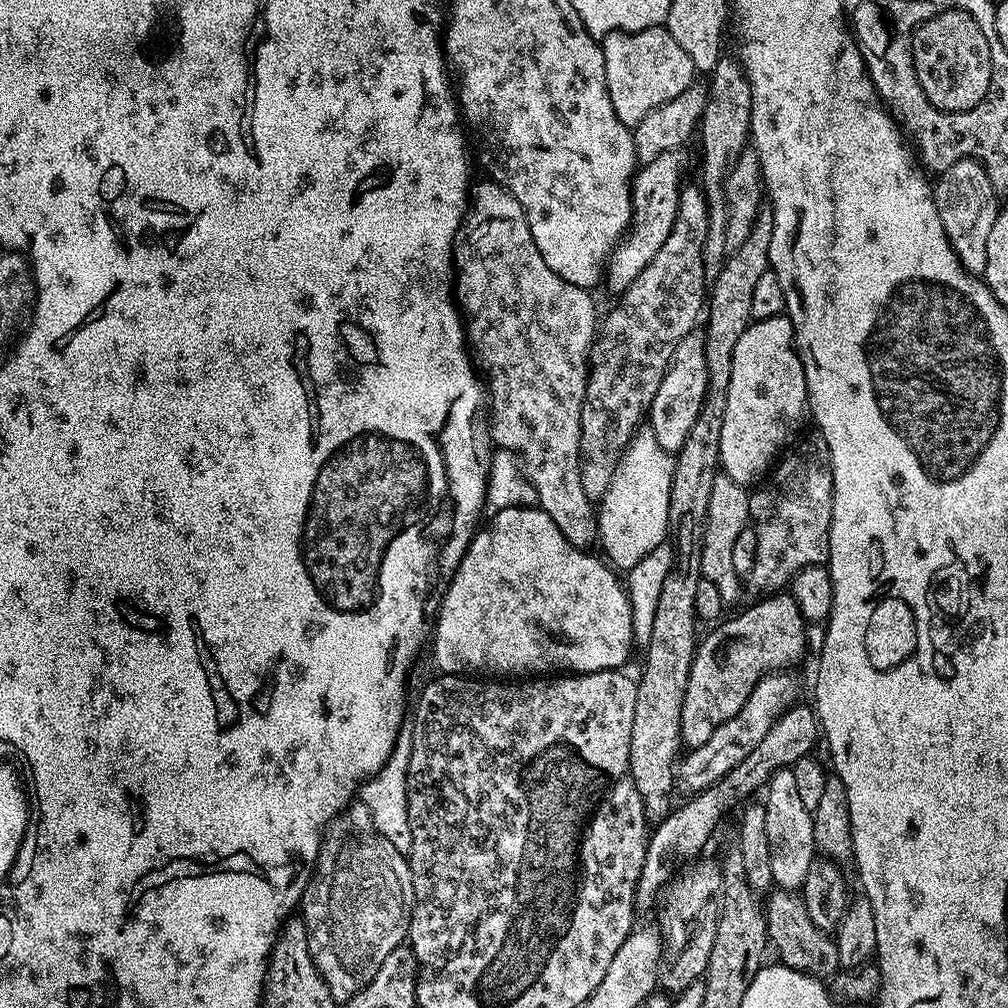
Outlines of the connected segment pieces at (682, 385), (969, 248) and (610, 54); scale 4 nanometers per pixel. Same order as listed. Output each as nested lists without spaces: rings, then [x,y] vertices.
[[[693,330],[686,334],[686,338],[682,338],[682,342],[678,342],[670,366],[662,378],[662,386],[658,386],[658,394],[654,394],[654,402],[650,409],[650,431],[656,435],[660,448],[665,452],[679,452],[694,426],[697,413],[702,410],[704,395],[708,390],[704,337],[703,331]]]
[[[972,157],[957,161],[941,173],[933,189],[935,206],[946,230],[952,249],[958,254],[965,269],[972,275],[983,275],[986,266],[986,247],[1000,209],[996,187],[982,162]]]
[[[663,25],[636,32],[611,32],[603,37],[601,48],[606,61],[606,82],[611,102],[614,103],[614,110],[619,120],[628,127],[635,127],[650,110],[684,93],[695,81],[693,60]]]

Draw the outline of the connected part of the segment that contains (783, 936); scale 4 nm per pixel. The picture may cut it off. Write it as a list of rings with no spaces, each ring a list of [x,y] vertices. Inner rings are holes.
[[[776,890],[767,897],[766,919],[771,947],[776,948],[779,963],[799,972],[807,972],[817,980],[827,981],[841,971],[838,946],[829,933],[818,930],[804,905],[803,895]],[[768,900],[768,904],[767,904]]]

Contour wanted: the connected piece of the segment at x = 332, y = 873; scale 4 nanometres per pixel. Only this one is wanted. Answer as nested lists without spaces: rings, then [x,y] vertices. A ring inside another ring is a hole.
[[[353,802],[340,815],[335,816],[331,824],[328,825],[320,846],[318,872],[319,868],[320,881],[317,884],[315,881],[314,887],[305,895],[302,901],[302,909],[304,908],[302,919],[308,927],[308,949],[314,958],[316,969],[322,974],[322,978],[326,982],[326,986],[336,1000],[337,1005],[342,1006],[347,1000],[354,998],[354,994],[358,994],[358,990],[366,987],[370,982],[370,978],[374,978],[374,974],[378,974],[378,966],[382,966],[386,954],[390,954],[393,948],[401,947],[407,941],[408,927],[412,921],[412,908],[416,905],[414,882],[412,881],[412,867],[408,865],[408,857],[405,853],[394,850],[394,842],[389,842],[386,838],[382,838],[382,834],[378,834],[378,826],[374,826],[374,818],[370,818],[368,807],[363,802]]]

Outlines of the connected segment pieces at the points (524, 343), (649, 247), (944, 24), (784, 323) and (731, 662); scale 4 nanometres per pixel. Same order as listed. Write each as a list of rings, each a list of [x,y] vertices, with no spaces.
[[[484,178],[481,184],[473,183],[470,188],[470,207],[464,217],[464,223],[457,235],[454,245],[454,300],[459,311],[466,317],[466,340],[470,345],[471,355],[481,373],[488,372],[486,392],[492,395],[492,420],[490,416],[490,436],[497,449],[520,452],[524,459],[524,472],[530,483],[536,487],[539,507],[562,530],[562,534],[576,548],[591,549],[598,540],[598,512],[594,501],[586,498],[586,490],[582,490],[582,474],[580,473],[580,415],[584,405],[584,395],[588,385],[590,371],[590,353],[598,336],[598,316],[596,320],[596,304],[592,301],[593,293],[587,288],[579,288],[562,278],[546,262],[534,240],[530,222],[518,198],[509,192],[503,184],[491,178]]]
[[[677,150],[658,154],[654,162],[643,165],[634,177],[632,188],[632,222],[630,231],[612,250],[606,261],[606,280],[608,288],[616,294],[624,293],[633,282],[650,266],[654,254],[662,250],[662,242],[670,238],[670,230],[674,230],[676,215],[680,202],[680,189],[685,183],[684,175],[688,172],[687,151]]]
[[[943,10],[921,23],[914,31],[913,58],[918,82],[936,109],[967,112],[987,96],[993,70],[991,46],[975,18],[964,10]]]
[[[787,315],[753,320],[742,338],[738,338],[738,346],[734,346],[734,370],[730,374],[726,398],[726,418],[722,418],[720,468],[723,475],[729,476],[736,484],[755,485],[769,471],[773,461],[785,451],[789,443],[787,440],[799,430],[800,423],[804,416],[806,420],[809,412],[806,374],[796,346],[796,329],[792,327],[792,321]]]
[[[781,590],[757,600],[760,601],[750,605],[741,616],[725,619],[716,626],[721,628],[699,641],[692,660],[686,702],[682,704],[680,739],[689,749],[702,746],[722,722],[734,718],[762,677],[787,669],[787,664],[796,664],[806,655],[808,629],[795,598]]]

